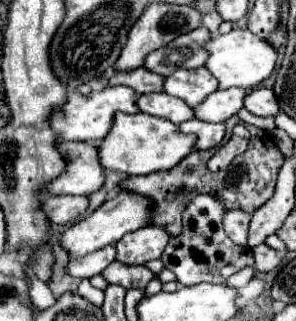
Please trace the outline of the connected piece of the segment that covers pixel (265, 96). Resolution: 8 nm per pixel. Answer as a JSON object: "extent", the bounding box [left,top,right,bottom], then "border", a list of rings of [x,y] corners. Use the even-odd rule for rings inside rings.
{"extent":[244,88,278,116],"border":[[[252,88],[248,90],[244,98],[244,108],[250,110],[256,116],[274,116],[278,110],[274,110],[274,92],[270,88]]]}

